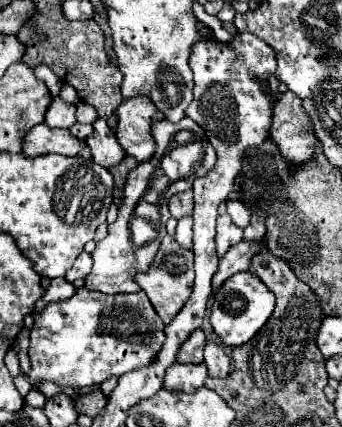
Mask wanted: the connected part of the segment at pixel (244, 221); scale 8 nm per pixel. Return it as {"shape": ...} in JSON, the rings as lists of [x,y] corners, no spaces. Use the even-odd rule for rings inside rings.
{"shape":[[[228,199],[226,201],[226,207],[228,207],[228,215],[232,217],[232,221],[236,223],[236,225],[240,225],[242,229],[250,223],[250,211],[246,209],[246,205],[242,205],[240,201],[232,201],[232,199]]]}

